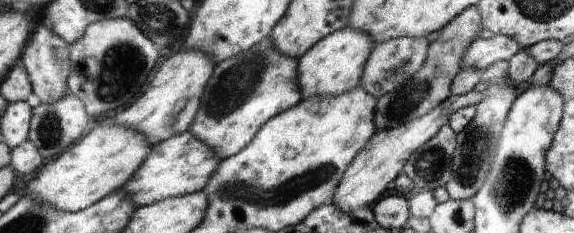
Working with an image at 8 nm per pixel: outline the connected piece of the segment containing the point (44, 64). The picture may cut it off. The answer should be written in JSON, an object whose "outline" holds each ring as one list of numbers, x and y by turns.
{"outline":[[47,21,37,25,30,43,22,56,22,61,29,70,34,93,38,95,42,103,57,103,70,94,72,53,73,44,57,35]]}

